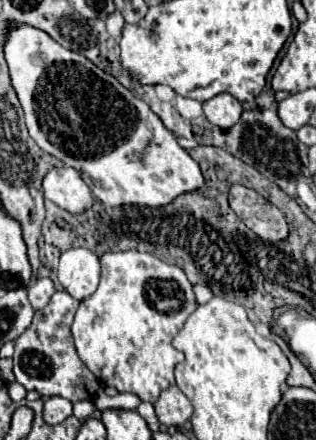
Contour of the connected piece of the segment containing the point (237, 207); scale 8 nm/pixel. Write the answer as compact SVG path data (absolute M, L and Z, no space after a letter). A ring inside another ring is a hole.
M230 185L228 193L230 207L234 209L240 219L244 219L246 227L250 227L256 235L268 241L280 241L288 235L288 223L284 215L274 207L268 199L264 199L254 189L248 189L244 185Z

